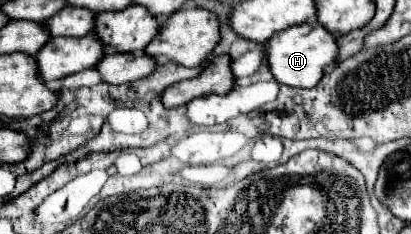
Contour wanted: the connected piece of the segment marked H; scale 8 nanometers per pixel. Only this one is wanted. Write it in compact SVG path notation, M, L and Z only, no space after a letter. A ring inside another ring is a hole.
M321 23L309 25L293 25L269 39L269 49L267 49L267 61L273 71L273 77L289 87L315 87L319 79L323 77L323 71L327 67L337 65L339 57L339 35L327 31Z

